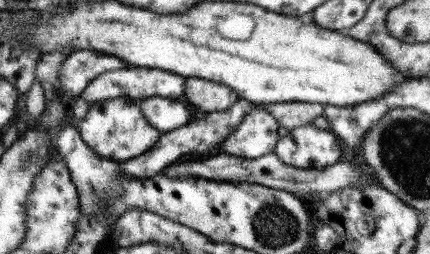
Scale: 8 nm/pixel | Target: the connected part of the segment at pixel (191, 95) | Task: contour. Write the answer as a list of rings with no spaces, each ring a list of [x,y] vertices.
[[[189,77],[186,79],[182,99],[185,99],[196,113],[205,115],[231,107],[239,100],[239,95],[225,85]]]

